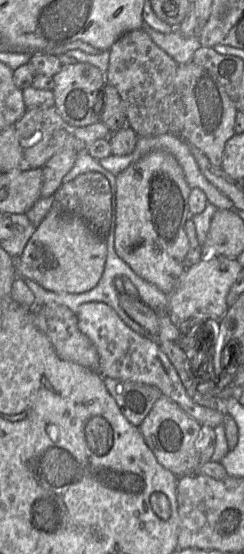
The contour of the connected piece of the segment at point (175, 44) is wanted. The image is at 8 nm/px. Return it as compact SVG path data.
M145 23L141 29L178 65L192 61L195 51L201 47L198 36L185 37L177 29L168 34L163 34L152 29Z

